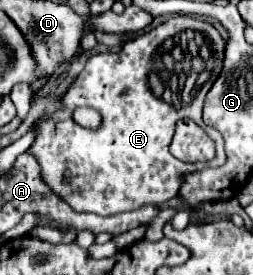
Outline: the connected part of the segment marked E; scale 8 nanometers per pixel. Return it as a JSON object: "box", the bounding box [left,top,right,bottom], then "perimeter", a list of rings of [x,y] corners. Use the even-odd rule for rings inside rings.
{"box":[29,16,225,216],"perimeter":[[[173,16],[151,32],[137,36],[121,46],[119,52],[95,54],[87,60],[83,72],[75,78],[71,88],[61,100],[61,108],[49,116],[39,116],[33,122],[35,140],[29,152],[35,156],[41,168],[41,178],[55,196],[67,202],[75,212],[91,212],[97,216],[113,216],[119,212],[131,212],[145,204],[161,206],[163,202],[177,196],[181,174],[191,170],[203,170],[209,166],[221,166],[225,162],[223,136],[209,128],[209,136],[217,146],[217,156],[211,162],[185,164],[175,160],[169,152],[169,142],[179,118],[191,118],[199,126],[205,94],[221,72],[225,40],[219,36],[213,24],[191,16]],[[89,106],[101,114],[101,124],[97,130],[83,128],[73,120],[75,108]]]}

